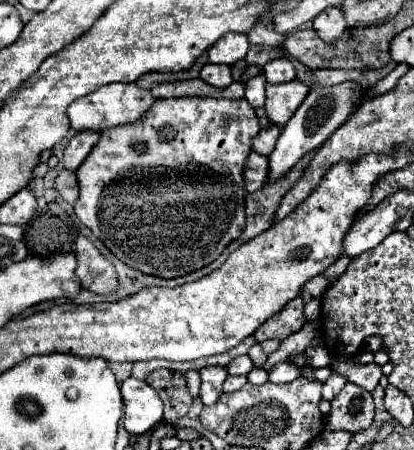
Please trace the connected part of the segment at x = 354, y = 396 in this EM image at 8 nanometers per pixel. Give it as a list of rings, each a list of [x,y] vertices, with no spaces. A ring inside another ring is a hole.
[[[347,382],[345,388],[331,400],[331,410],[325,418],[325,430],[345,430],[357,434],[367,430],[375,416],[375,404],[367,390]]]

